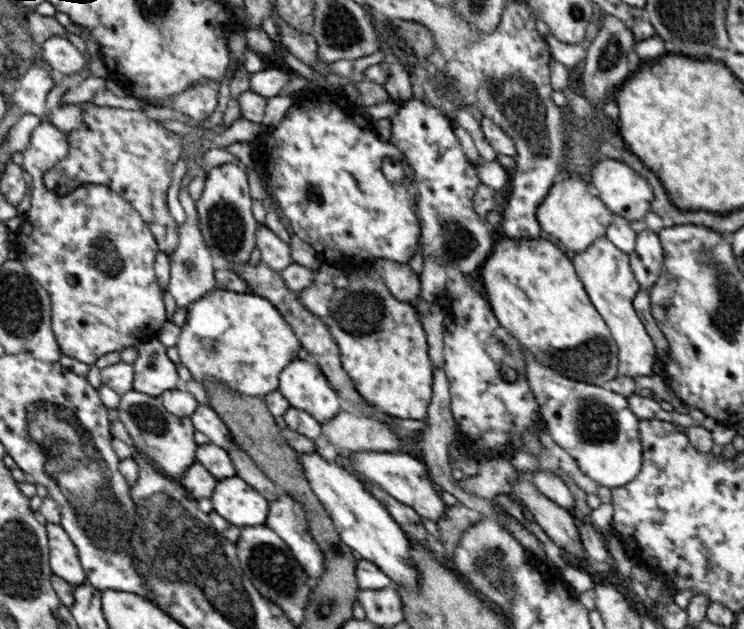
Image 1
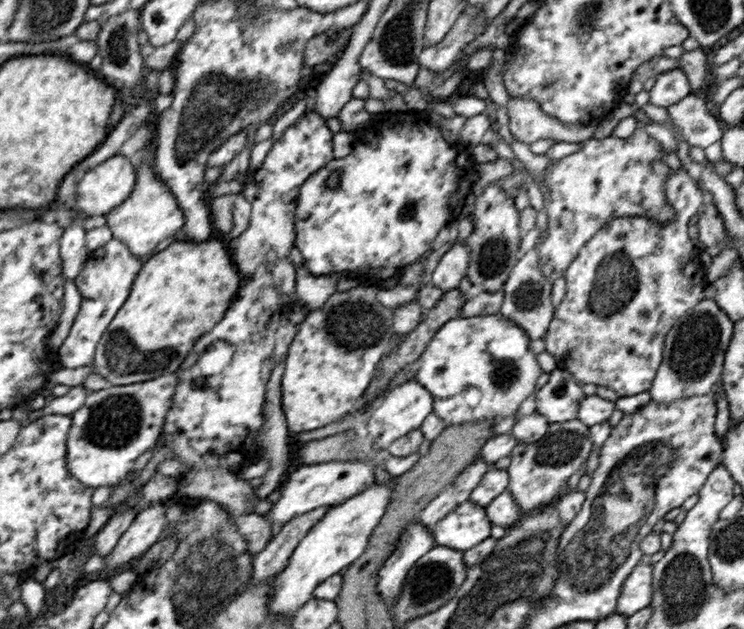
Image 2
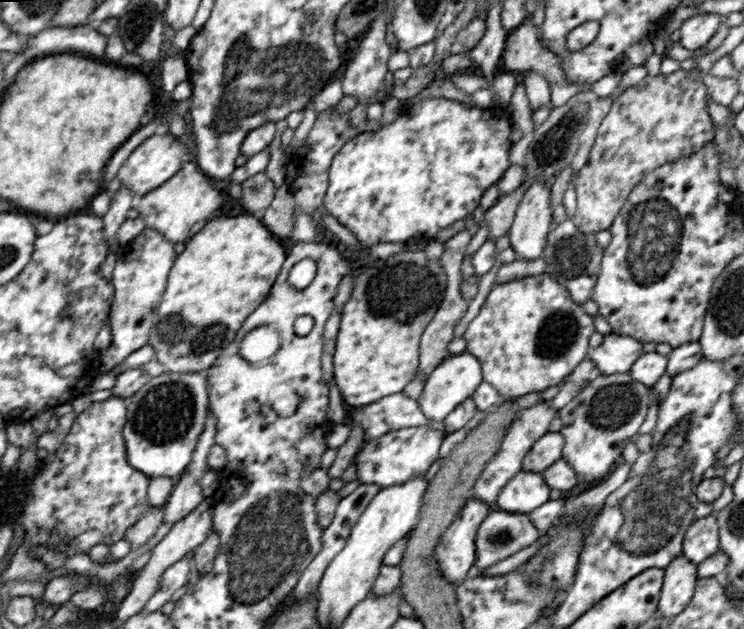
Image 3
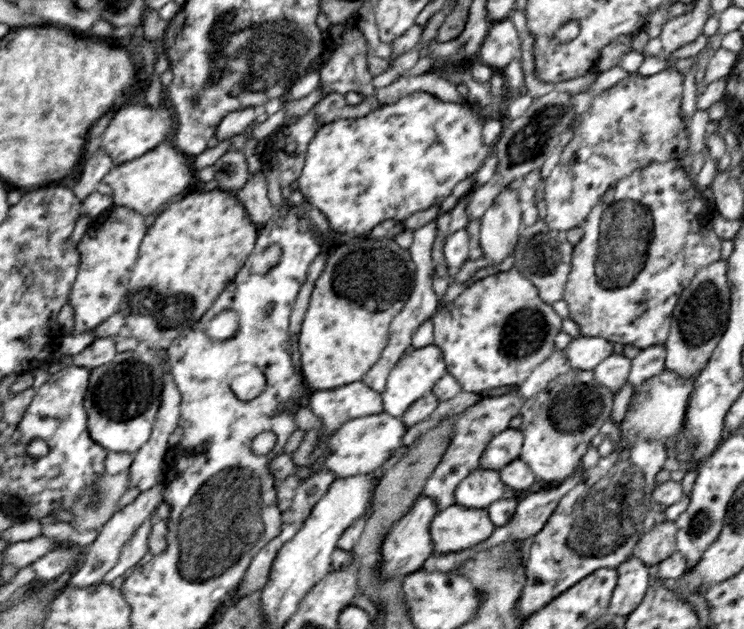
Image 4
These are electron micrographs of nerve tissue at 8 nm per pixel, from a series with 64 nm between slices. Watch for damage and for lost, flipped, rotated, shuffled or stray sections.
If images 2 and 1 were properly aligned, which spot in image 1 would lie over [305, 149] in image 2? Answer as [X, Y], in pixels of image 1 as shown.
[421, 138]

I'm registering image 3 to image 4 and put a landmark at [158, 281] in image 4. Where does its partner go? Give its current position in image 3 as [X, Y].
[190, 305]

